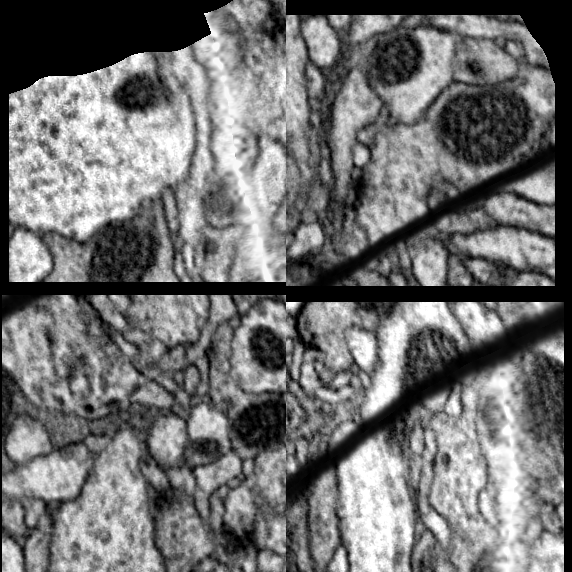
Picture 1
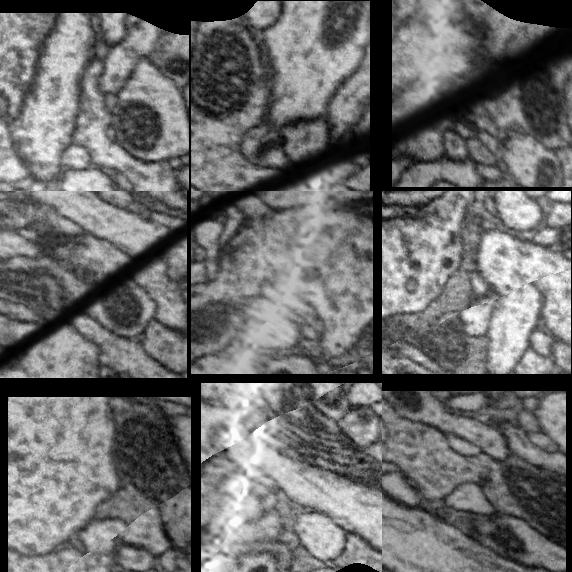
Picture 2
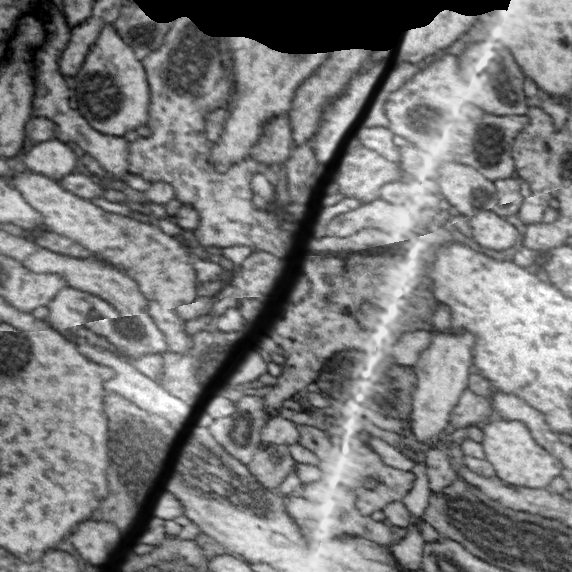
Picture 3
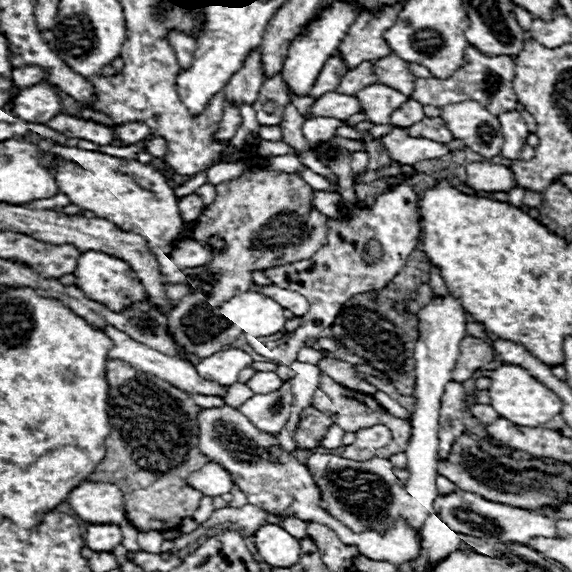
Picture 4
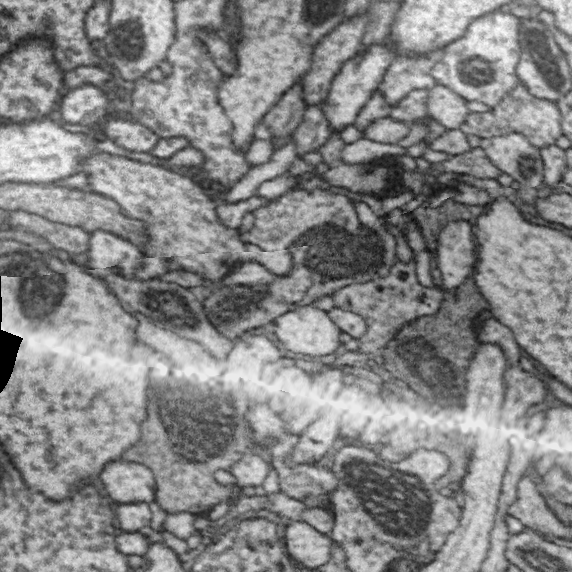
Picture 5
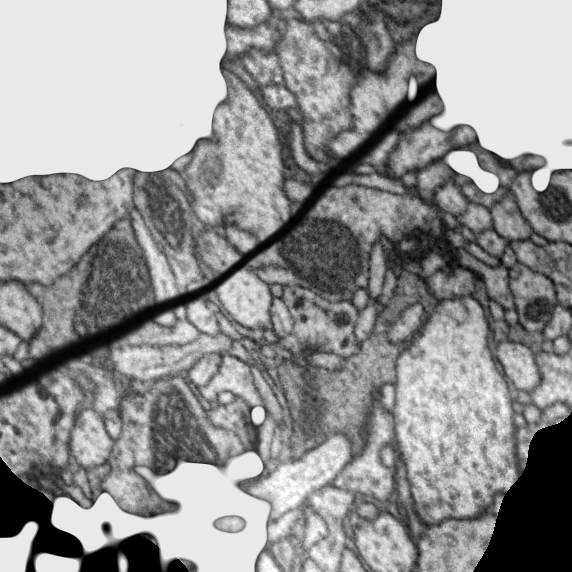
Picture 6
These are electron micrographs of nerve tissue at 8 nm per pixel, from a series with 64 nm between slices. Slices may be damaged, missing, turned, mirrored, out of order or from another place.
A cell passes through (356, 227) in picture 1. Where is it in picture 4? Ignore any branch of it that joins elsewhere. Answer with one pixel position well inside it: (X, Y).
(267, 218)

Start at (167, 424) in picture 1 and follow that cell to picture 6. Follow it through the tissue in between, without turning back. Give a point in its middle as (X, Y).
(522, 371)

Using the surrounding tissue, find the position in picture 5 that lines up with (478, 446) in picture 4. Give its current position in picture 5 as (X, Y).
(538, 482)

